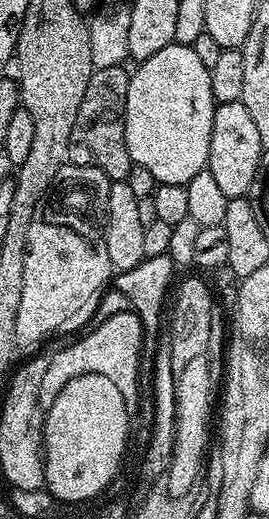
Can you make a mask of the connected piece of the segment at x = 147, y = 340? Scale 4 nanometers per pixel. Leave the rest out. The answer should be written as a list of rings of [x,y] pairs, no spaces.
[[[144,256],[133,270],[125,270],[118,273],[113,280],[113,288],[116,288],[125,299],[128,300],[130,311],[135,312],[143,323],[143,341],[141,342],[141,354],[139,355],[139,373],[137,374],[137,386],[139,387],[139,407],[134,409],[127,429],[126,455],[146,457],[148,448],[151,447],[151,433],[155,430],[155,359],[159,353],[161,337],[159,337],[159,319],[164,319],[163,303],[168,303],[169,293],[176,279],[177,266],[171,261],[170,256]]]

